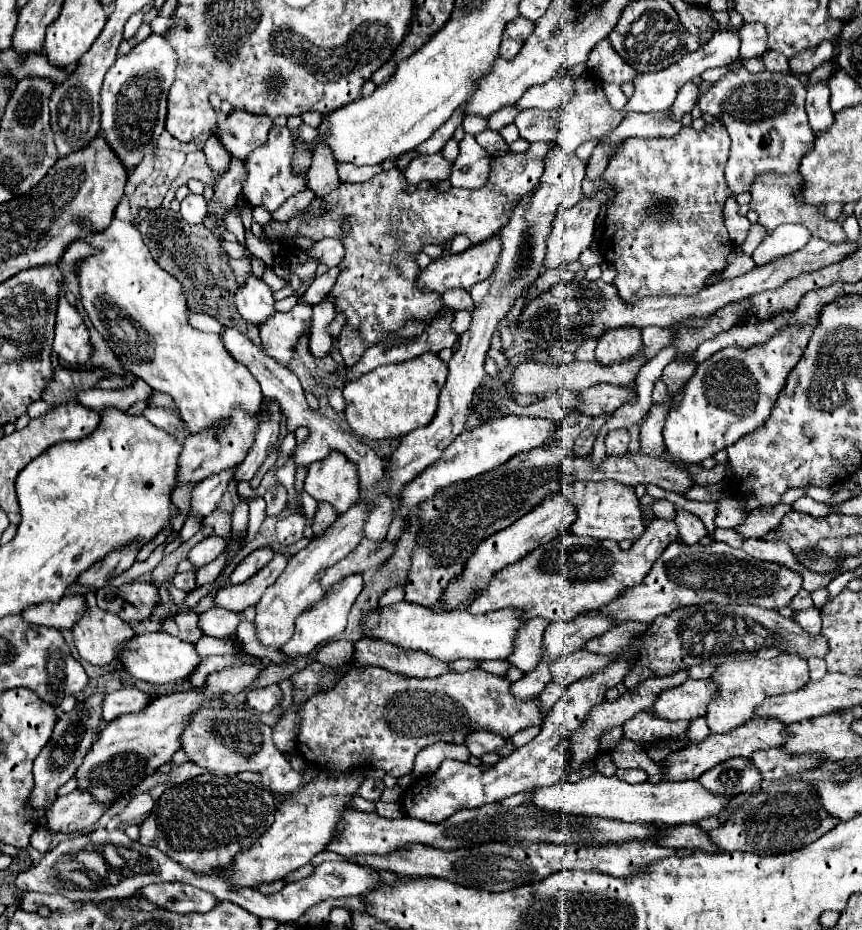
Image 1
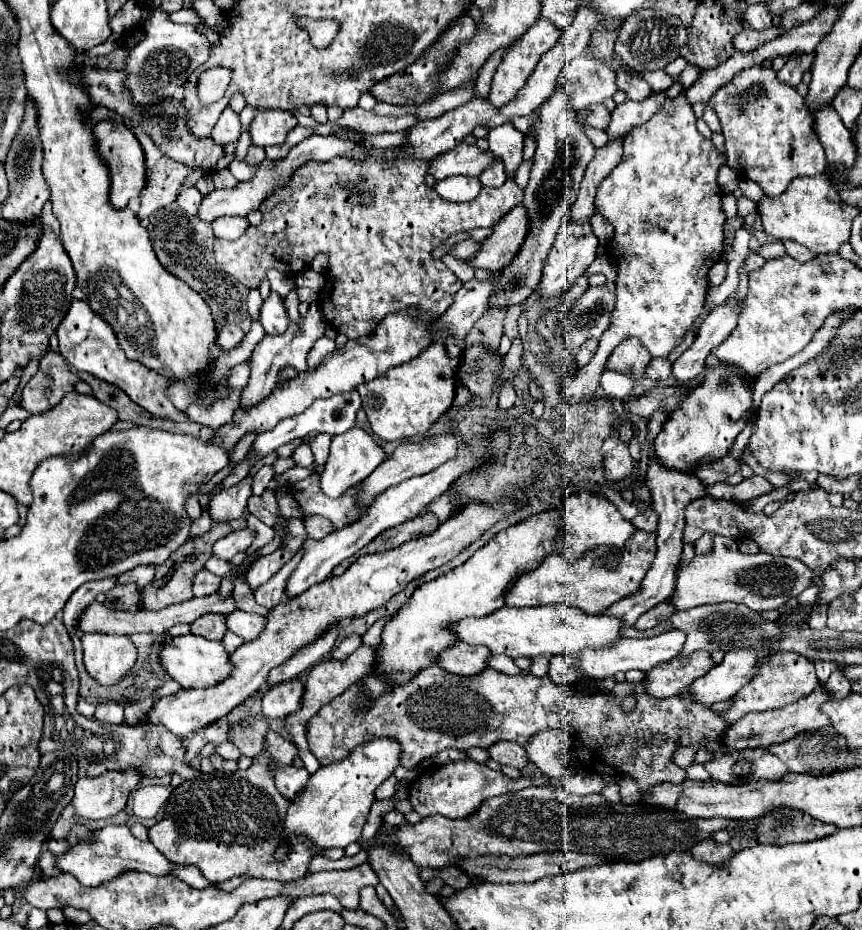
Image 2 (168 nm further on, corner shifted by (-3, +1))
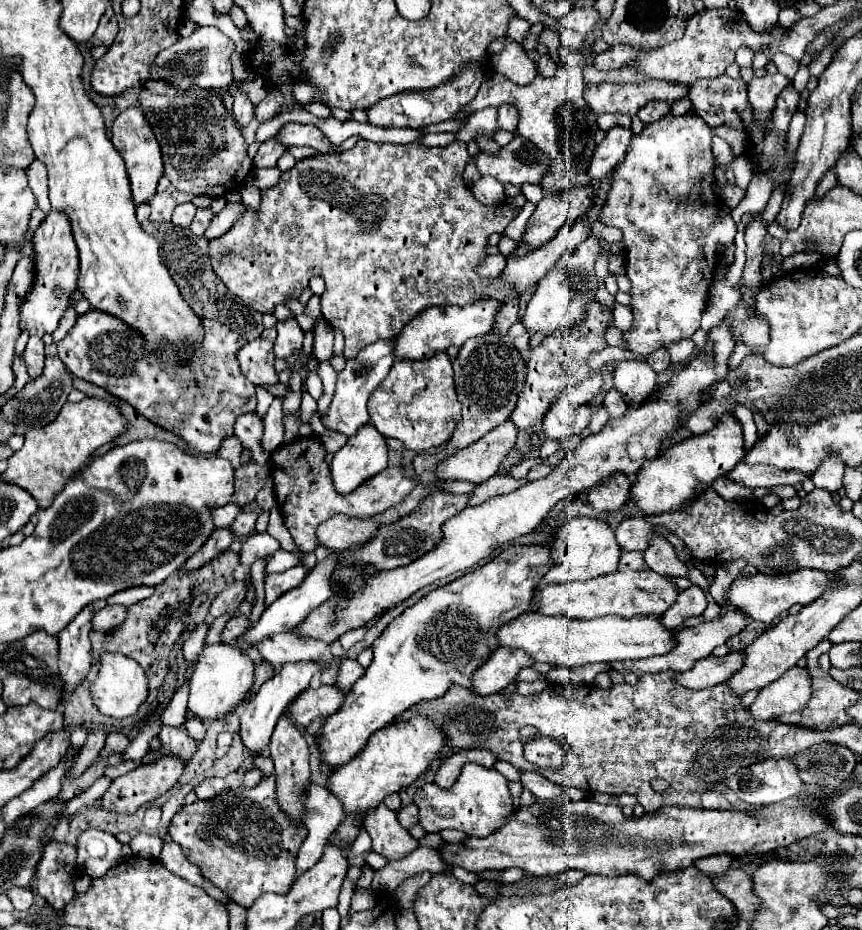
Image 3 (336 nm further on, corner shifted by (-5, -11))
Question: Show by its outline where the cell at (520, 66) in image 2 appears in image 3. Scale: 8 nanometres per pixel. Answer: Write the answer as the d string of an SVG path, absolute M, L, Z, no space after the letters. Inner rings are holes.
M501 104L499 106L499 128L515 132L517 130L517 122L519 122L519 112L515 110L515 106Z

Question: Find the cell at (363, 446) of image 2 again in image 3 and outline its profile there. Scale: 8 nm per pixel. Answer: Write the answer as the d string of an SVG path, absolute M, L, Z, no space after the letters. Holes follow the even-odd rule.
M365 424L333 456L331 474L339 494L349 494L367 478L387 468L387 442L373 424Z

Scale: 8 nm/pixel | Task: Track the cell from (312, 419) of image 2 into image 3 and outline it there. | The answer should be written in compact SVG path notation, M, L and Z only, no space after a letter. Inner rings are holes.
M395 338L373 342L373 344L365 346L355 358L347 360L345 370L337 378L337 390L335 390L335 398L331 402L331 408L329 408L327 416L321 416L325 428L329 428L333 432L339 430L345 436L351 436L357 432L359 426L367 424L369 422L369 412L367 412L369 396L381 384L381 380L389 374L393 362L395 362Z

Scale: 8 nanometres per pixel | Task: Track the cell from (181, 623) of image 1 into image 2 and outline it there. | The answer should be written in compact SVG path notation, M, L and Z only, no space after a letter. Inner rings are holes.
M203 614L191 624L191 632L207 640L221 640L225 636L225 616L221 614Z

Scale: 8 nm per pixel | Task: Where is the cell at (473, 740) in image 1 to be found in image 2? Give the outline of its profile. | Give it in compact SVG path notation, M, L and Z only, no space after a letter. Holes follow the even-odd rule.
M501 740L501 742L495 742L493 746L489 746L487 750L489 750L491 758L499 764L509 764L509 766L515 766L519 770L523 770L527 766L527 754L517 742Z

